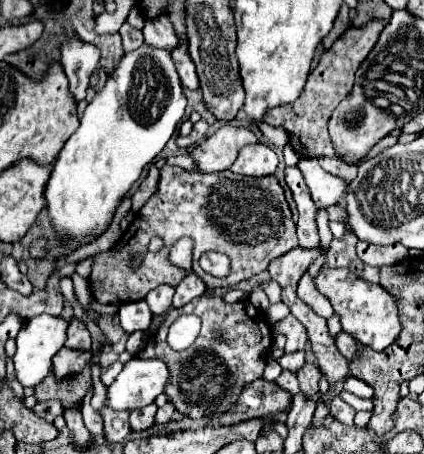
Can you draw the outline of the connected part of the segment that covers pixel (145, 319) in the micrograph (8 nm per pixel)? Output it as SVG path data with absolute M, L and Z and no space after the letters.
M145 300L137 302L125 302L119 306L119 318L121 318L121 328L131 334L137 330L147 330L151 326L153 314L147 306Z

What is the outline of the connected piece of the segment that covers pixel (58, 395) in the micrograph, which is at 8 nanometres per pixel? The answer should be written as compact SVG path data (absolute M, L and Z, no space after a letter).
M87 365L81 374L65 380L57 380L53 374L49 374L39 386L34 388L34 396L37 402L59 400L63 408L73 408L83 404L89 386L91 386L91 368Z

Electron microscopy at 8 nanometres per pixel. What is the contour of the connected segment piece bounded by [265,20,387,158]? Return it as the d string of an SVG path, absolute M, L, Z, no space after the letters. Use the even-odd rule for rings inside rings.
M371 20L369 24L365 24L361 28L349 28L333 44L331 50L325 50L317 68L311 70L301 96L295 102L285 104L281 108L273 108L265 114L267 124L281 126L289 132L289 144L293 146L293 150L301 158L321 158L321 156L341 158L337 154L337 150L333 150L333 144L331 144L331 138L329 138L329 132L327 132L327 122L331 118L331 112L337 108L337 104L351 92L353 76L355 76L357 68L367 58L369 50L375 46L375 42L377 42L385 24L387 24L387 20Z

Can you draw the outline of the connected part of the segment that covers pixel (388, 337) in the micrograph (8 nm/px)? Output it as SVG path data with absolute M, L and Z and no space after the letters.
M321 268L315 284L319 292L331 300L335 312L341 316L343 332L351 334L361 344L367 344L369 348L381 352L397 340L397 334L401 334L397 298L393 298L393 294L389 294L389 290L383 286L365 282L347 268Z

